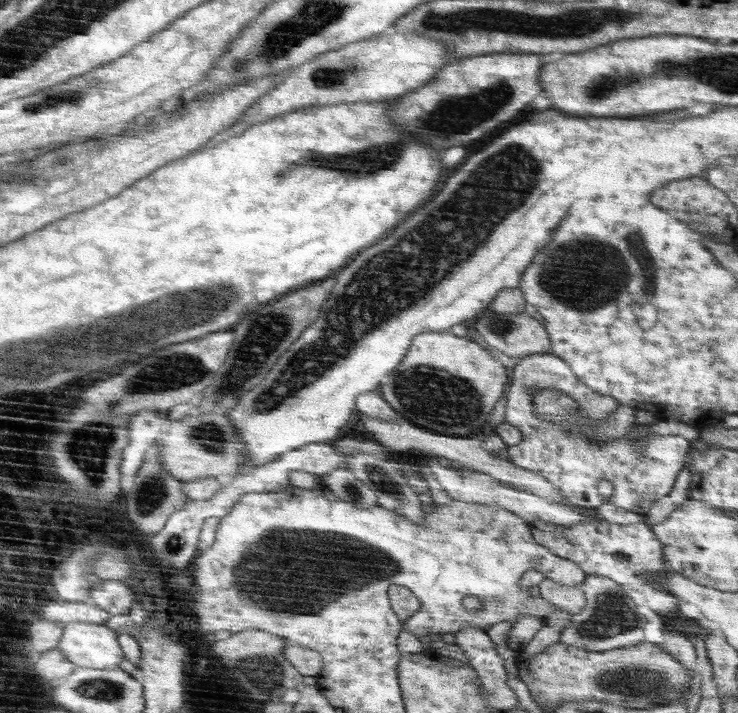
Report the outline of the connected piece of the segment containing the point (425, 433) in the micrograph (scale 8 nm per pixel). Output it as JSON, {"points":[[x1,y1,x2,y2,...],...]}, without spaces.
{"points":[[358,412,360,422,362,422,362,428,366,430,366,436,378,444,382,444,384,448,388,450,394,450,394,452,412,452,412,450,422,450,422,452,428,452,430,458,435,456,443,456,448,460,455,460,459,465,469,467,474,472,480,472,492,476,492,478,501,480,506,484,512,485,514,488,524,489,530,493,534,493,540,497,550,499,551,502,569,502,566,496,562,496,558,492,558,488,552,486,550,482,546,482,545,478,538,476,536,472,530,472,530,470,520,468,509,460,504,460,494,457,490,453,486,453,480,448,480,436,478,437,458,437,458,436,444,436,444,434,436,434,432,430,424,430,424,428,418,428,418,426,412,426,410,422,400,419,390,419,390,421,384,421,384,419,371,418,366,414]]}

